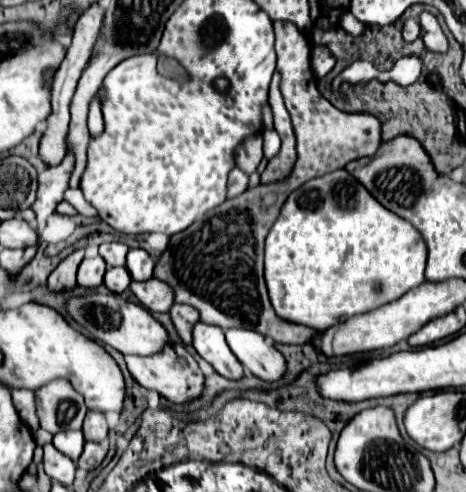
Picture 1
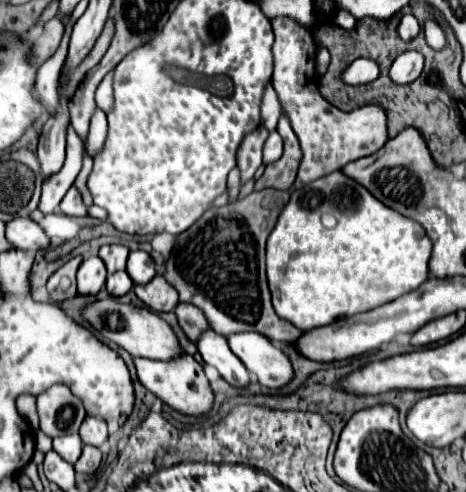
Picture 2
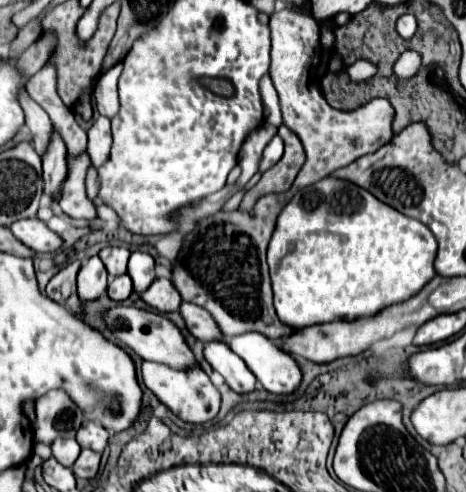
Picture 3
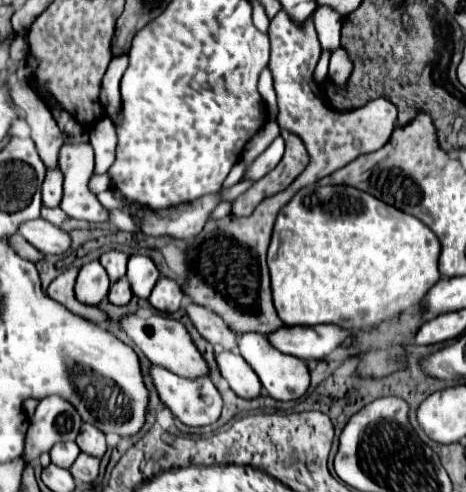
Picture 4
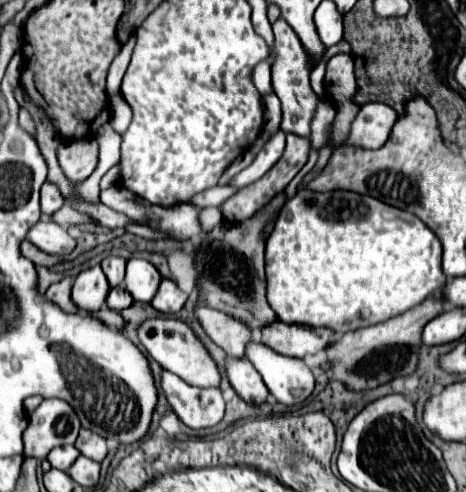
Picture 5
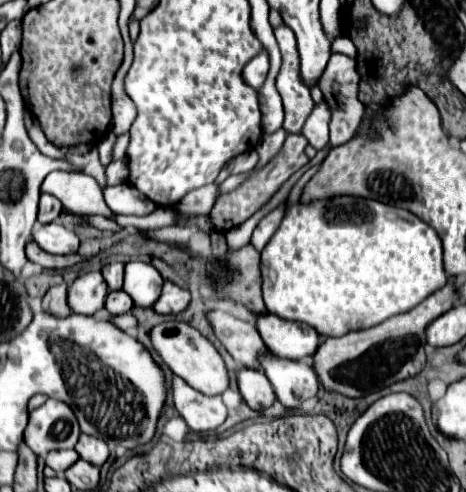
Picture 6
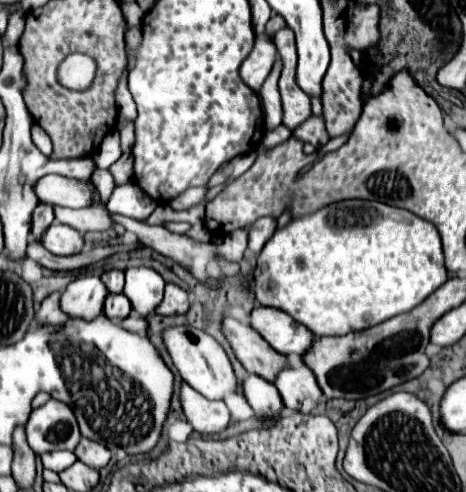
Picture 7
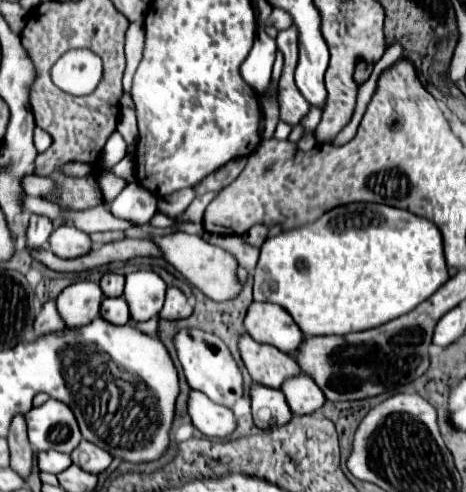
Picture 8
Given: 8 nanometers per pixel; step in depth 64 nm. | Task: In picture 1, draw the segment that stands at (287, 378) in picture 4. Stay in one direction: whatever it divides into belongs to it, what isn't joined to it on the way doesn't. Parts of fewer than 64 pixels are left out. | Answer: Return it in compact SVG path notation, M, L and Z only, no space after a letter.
M228 328L224 334L232 354L248 372L262 380L278 380L284 374L284 356L264 336L246 328Z

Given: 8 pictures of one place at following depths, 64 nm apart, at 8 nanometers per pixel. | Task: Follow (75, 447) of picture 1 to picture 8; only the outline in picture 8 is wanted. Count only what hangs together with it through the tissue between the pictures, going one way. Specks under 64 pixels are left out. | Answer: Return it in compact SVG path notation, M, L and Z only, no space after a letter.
M48 450L48 452L40 452L38 454L38 466L40 466L42 472L60 474L70 464L72 464L70 454L62 454L62 452L56 452L56 450Z

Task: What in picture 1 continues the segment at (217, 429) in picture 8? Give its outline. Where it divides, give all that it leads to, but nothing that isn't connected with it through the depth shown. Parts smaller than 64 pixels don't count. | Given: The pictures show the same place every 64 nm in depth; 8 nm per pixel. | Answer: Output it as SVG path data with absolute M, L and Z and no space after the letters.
M166 344L160 352L152 354L152 356L136 356L136 354L126 354L124 362L132 374L132 378L148 388L148 390L156 390L158 394L162 394L164 398L168 398L170 402L182 404L188 402L192 398L196 398L202 392L202 384L204 384L204 374L198 368L196 360L184 350L184 346L178 344L178 354L176 354L176 346L174 344Z

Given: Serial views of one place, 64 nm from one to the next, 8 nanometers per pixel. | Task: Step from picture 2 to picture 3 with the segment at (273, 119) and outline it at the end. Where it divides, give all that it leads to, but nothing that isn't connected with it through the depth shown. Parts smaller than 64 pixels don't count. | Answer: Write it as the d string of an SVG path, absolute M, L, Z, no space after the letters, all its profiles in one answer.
M268 74L260 80L260 94L262 94L262 106L264 106L264 120L272 126L280 126L282 124L282 114L280 114L278 94L276 94Z

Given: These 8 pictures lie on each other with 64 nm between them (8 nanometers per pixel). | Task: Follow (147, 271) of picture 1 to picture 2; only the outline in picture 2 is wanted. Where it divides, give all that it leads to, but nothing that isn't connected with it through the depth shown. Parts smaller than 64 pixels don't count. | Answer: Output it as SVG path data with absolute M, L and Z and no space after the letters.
M134 250L128 256L128 268L126 272L130 274L130 278L134 280L134 284L146 284L148 280L154 278L156 270L154 270L154 260L150 258L148 252L144 250Z

